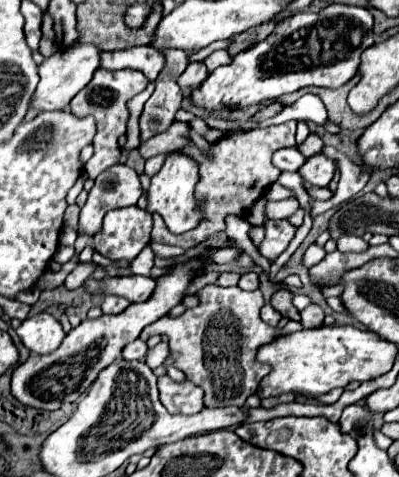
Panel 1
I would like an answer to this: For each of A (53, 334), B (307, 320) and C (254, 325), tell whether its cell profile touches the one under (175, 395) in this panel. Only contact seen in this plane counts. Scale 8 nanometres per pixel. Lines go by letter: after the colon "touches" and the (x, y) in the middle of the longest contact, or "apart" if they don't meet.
A: apart
B: apart
C: touches (200, 388)

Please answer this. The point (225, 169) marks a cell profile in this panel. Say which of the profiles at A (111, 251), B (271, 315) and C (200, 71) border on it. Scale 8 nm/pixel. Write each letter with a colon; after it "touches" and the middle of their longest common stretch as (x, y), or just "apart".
A: touches (151, 227)
B: apart
C: apart

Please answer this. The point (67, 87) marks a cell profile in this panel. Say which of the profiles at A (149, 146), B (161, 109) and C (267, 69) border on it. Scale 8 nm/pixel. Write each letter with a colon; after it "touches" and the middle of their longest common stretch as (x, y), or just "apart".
A: apart
B: apart
C: apart

